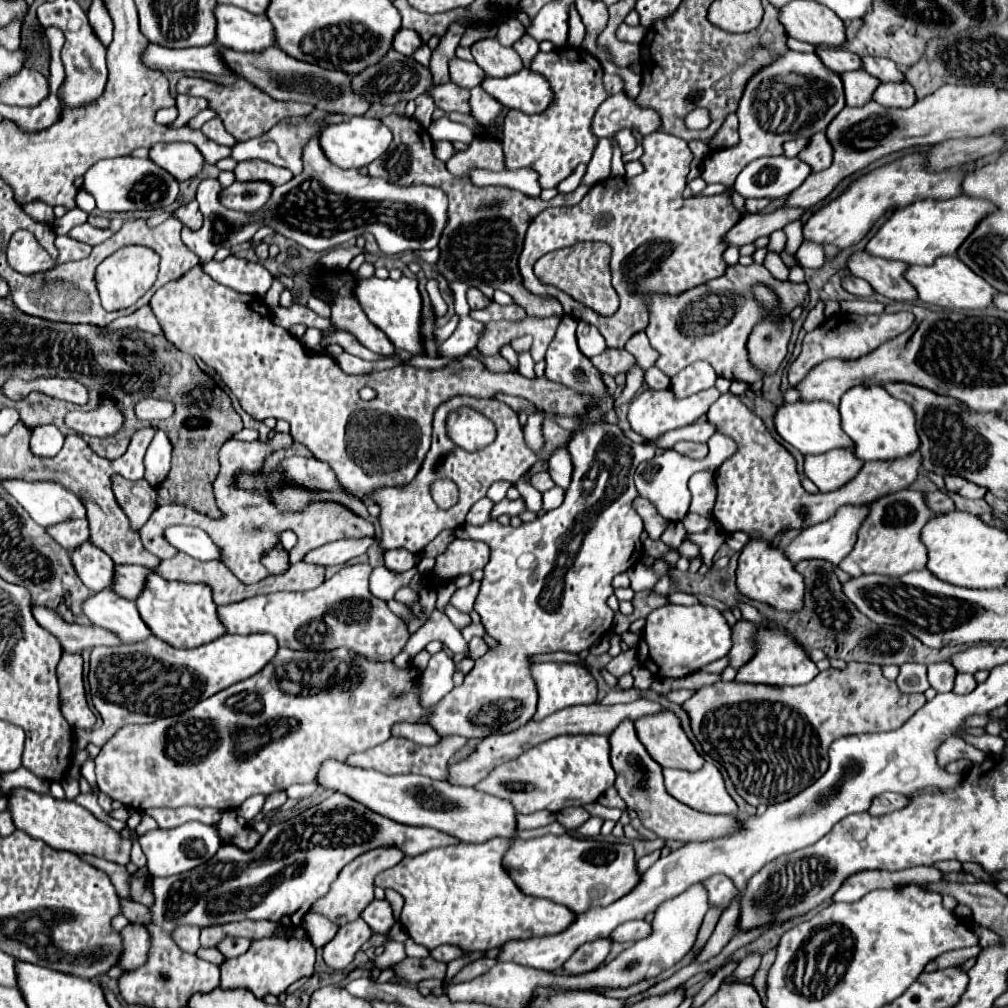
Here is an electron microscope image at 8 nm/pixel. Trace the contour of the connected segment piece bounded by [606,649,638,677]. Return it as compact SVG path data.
M628 649L626 653L620 653L618 657L614 657L614 659L606 665L606 669L608 669L614 677L620 677L620 675L624 675L624 673L630 673L630 669L632 669L636 663L638 663L636 651L634 651L634 649Z

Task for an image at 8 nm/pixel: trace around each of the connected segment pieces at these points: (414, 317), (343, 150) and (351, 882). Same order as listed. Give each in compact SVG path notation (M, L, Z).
M376 277L362 279L354 287L354 295L356 295L358 303L362 305L366 317L378 329L382 329L398 349L406 349L414 355L422 353L422 339L420 339L422 299L418 293L418 281L416 279L408 279L408 277L402 277L398 281L376 279Z
M350 117L342 123L326 127L320 135L322 151L326 153L328 161L338 165L340 169L352 169L352 167L360 169L360 167L372 163L374 159L378 159L388 149L390 141L392 141L390 129L382 121L370 119L370 117Z
M382 847L382 849L372 849L370 853L362 853L362 857L356 857L354 861L350 861L350 865L342 869L338 879L330 885L330 891L312 905L312 911L328 917L330 921L338 925L346 925L358 919L364 907L374 901L374 877L398 865L402 859L404 859L404 853L398 847Z

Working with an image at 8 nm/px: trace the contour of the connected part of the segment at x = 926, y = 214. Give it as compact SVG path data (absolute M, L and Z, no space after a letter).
M958 195L952 199L922 199L908 207L894 211L886 223L872 235L866 243L866 251L876 257L904 261L908 265L932 265L934 259L942 255L954 255L964 239L974 231L978 221L986 217L994 205L968 195Z

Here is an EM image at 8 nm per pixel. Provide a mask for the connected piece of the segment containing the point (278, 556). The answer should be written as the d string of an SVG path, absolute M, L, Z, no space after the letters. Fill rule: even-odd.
M274 547L274 549L270 549L270 553L262 559L262 563L264 563L270 571L286 571L286 569L288 569L286 551L284 551L282 547Z

